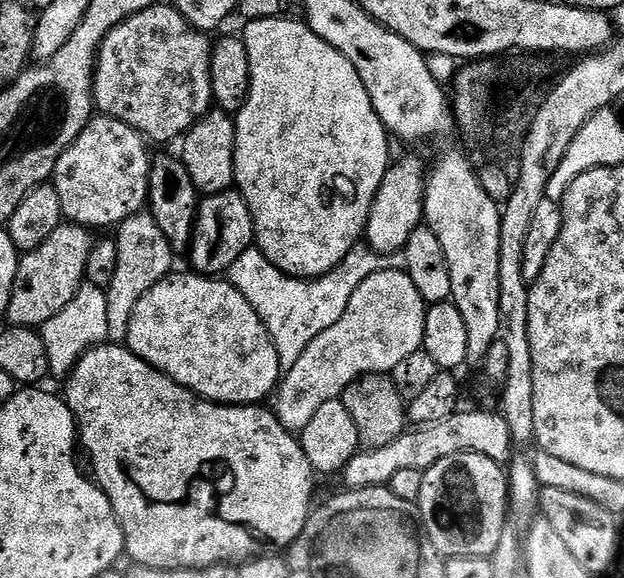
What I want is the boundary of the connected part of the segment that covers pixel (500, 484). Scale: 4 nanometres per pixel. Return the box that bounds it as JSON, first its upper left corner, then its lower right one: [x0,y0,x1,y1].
[418,453,509,558]

